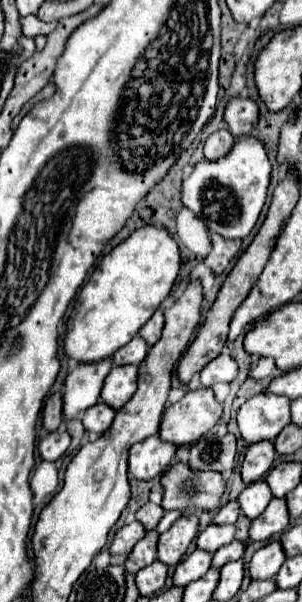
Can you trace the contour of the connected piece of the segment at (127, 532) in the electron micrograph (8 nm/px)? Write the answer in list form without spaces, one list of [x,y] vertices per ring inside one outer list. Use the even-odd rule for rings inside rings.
[[[137,520],[131,522],[131,524],[127,524],[127,526],[123,526],[123,528],[119,528],[117,534],[115,534],[115,538],[113,538],[113,542],[111,542],[111,546],[109,546],[111,564],[123,566],[125,560],[127,560],[127,556],[129,556],[129,552],[133,550],[133,546],[135,546],[145,534],[147,534],[147,532],[145,532],[143,524],[137,522]]]

